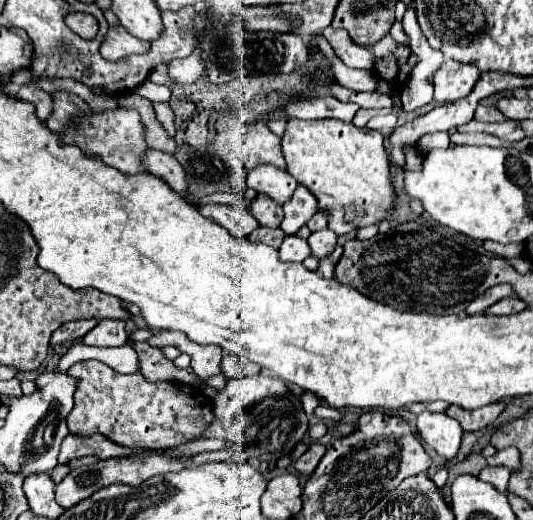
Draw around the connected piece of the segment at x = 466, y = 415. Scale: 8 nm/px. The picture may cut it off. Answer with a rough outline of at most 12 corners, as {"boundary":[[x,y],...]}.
{"boundary":[[504,403],[464,411],[450,405],[446,415],[464,431],[480,431],[496,421]]}

